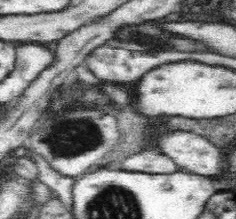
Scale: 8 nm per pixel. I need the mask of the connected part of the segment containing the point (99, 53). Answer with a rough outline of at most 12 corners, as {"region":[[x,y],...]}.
{"region":[[103,45],[82,64],[131,98],[142,76],[168,62],[186,62],[182,50],[150,54]]}

